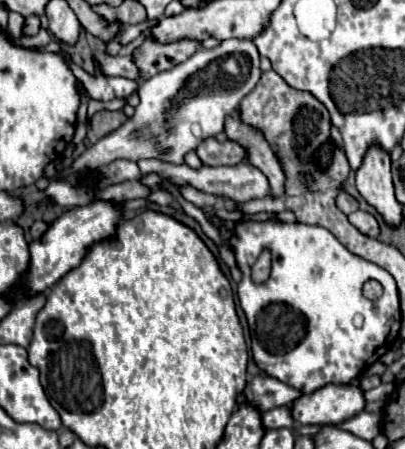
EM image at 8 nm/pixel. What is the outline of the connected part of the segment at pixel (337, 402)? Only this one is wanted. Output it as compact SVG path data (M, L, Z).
M325 385L293 403L293 419L301 425L339 425L365 409L365 393L357 385Z

